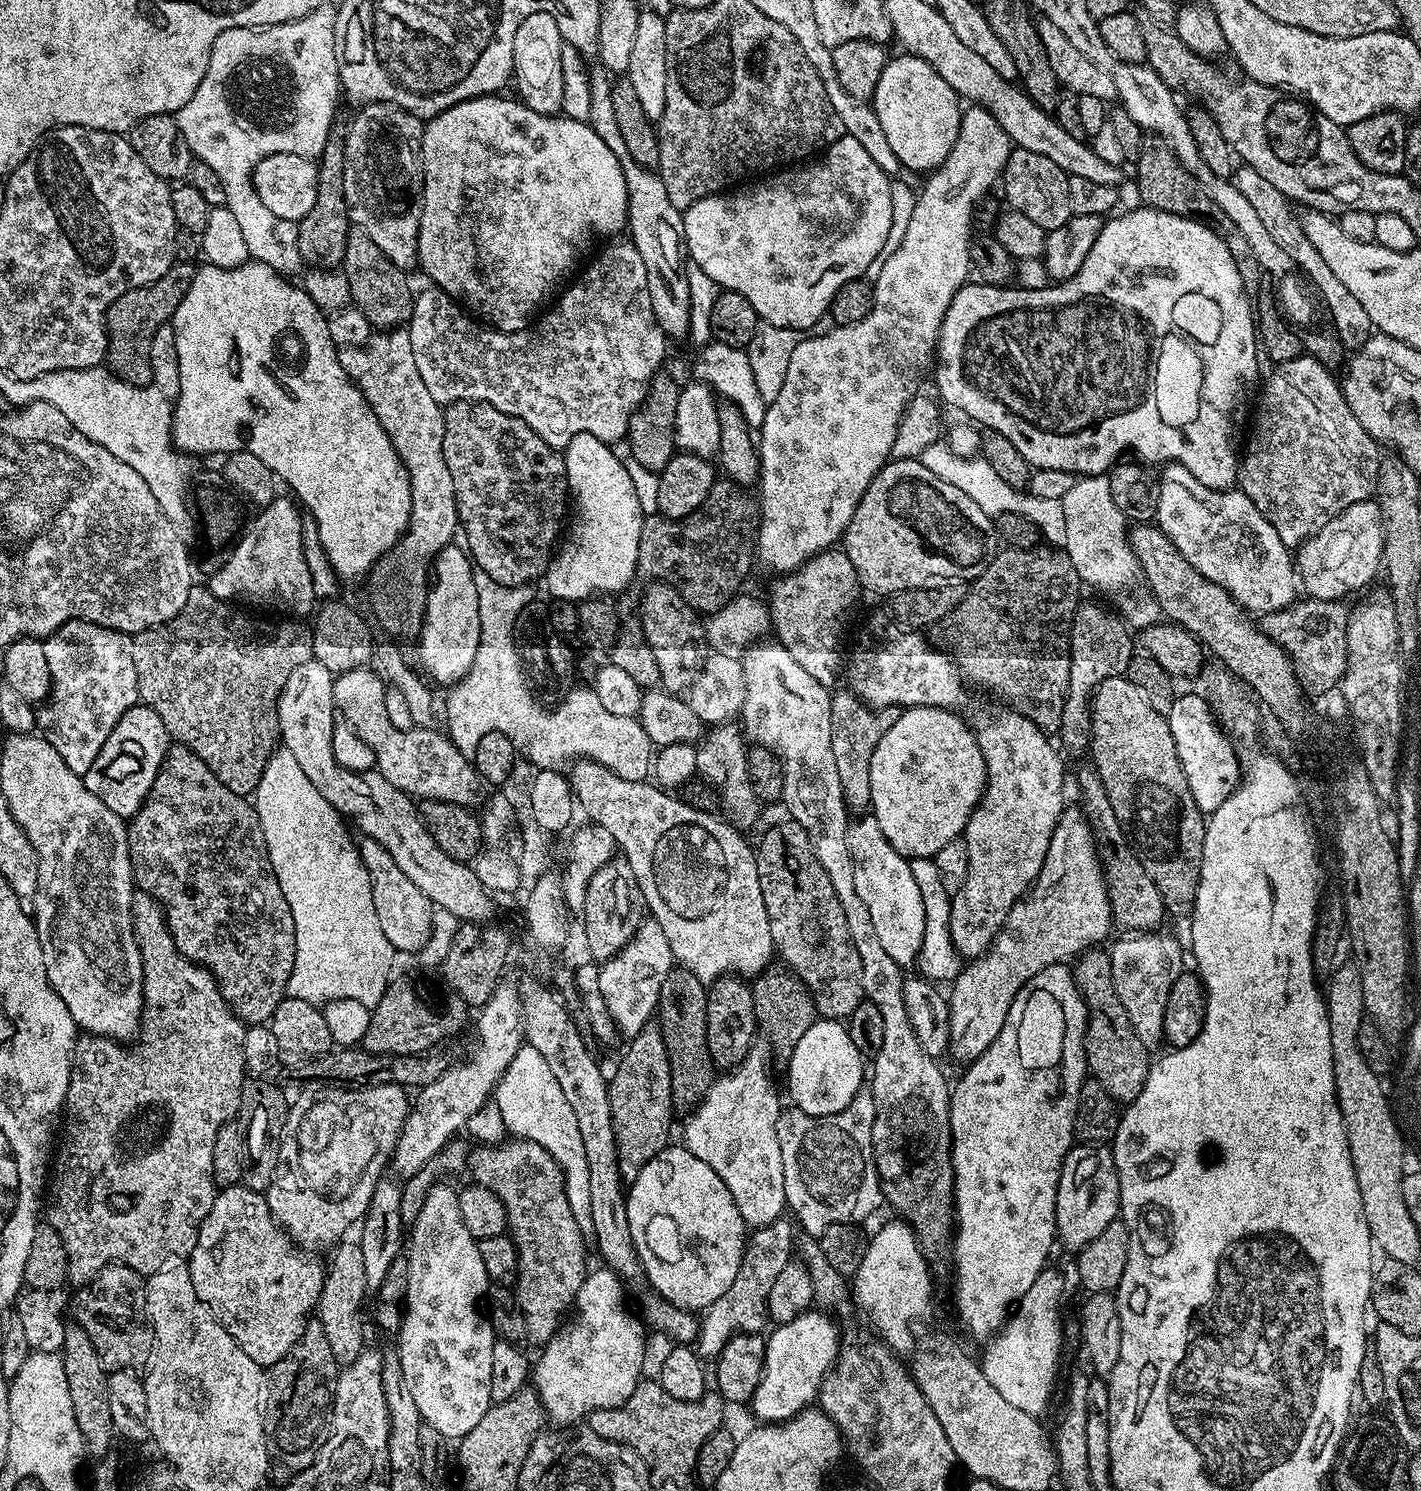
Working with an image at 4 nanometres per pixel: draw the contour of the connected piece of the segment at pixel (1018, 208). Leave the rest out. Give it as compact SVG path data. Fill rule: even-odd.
M1013 147L1002 177L1004 196L1008 199L1007 207L1011 211L1026 214L1026 218L1038 222L1038 226L1045 230L1060 228L1073 217L1068 177L1069 175L1059 169L1057 163L1052 162L1050 158L1031 150Z

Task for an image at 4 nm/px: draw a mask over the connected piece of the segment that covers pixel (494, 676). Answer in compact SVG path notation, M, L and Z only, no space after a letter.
M483 574L477 575L474 580L474 590L478 594L478 618L480 619L480 641L478 654L474 654L474 662L470 670L461 680L447 689L446 694L456 700L456 704L449 704L446 700L442 704L442 716L446 720L452 716L452 708L456 708L456 720L452 724L476 724L476 740L481 741L486 734L506 734L510 742L514 742L517 753L528 755L537 769L559 769L560 764L567 765L577 760L593 760L611 770L622 779L647 781L654 768L654 745L647 737L646 730L637 717L618 717L610 714L602 706L598 694L591 687L580 688L572 692L568 700L559 701L560 709L551 712L551 707L545 706L532 694L532 689L520 667L520 659L516 653L514 642L514 622L523 608L534 598L533 589L528 586L511 588L494 582L494 578Z

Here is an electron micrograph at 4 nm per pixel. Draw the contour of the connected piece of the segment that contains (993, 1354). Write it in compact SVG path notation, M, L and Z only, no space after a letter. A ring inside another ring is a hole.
M1052 1266L1045 1267L1038 1278L1034 1278L1034 1286L1030 1286L1015 1305L1004 1327L991 1337L988 1353L982 1359L990 1386L994 1386L1010 1406L1037 1418L1043 1417L1047 1410L1052 1387L1056 1384L1056 1363L1060 1360L1060 1299L1063 1296L1063 1278Z

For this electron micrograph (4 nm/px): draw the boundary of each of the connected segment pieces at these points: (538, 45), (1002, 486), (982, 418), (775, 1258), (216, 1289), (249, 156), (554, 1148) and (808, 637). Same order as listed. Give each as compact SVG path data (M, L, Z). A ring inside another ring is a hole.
M539 12L530 14L518 26L518 34L514 34L514 58L512 59L512 71L515 83L520 83L519 99L530 110L534 110L543 116L555 116L565 107L564 99L564 39L560 36L560 24L550 14Z
M942 440L932 443L919 460L928 470L933 471L942 481L955 486L962 493L969 495L975 503L981 507L982 512L990 517L1001 516L1002 513L1018 514L1024 516L1030 522L1034 522L1041 537L1051 547L1063 547L1066 544L1067 531L1063 502L1054 498L1038 498L1036 495L1027 494L1021 489L1007 486L1006 482L983 458L965 458L954 454L949 445Z
M1143 206L1133 212L1127 213L1124 217L1109 219L1107 223L1101 227L1098 235L1096 235L1094 246L1090 246L1090 254L1086 254L1086 262L1082 262L1078 274L1074 274L1069 280L1049 283L1048 287L1044 289L1024 289L1019 286L997 286L983 282L969 282L960 288L954 298L954 302L950 302L950 310L946 310L946 318L940 327L940 340L936 343L934 376L936 372L936 388L940 391L938 396L945 405L948 403L952 408L961 408L961 410L969 416L965 416L969 421L975 422L977 425L985 424L983 427L987 429L987 431L997 432L1006 438L1010 438L1010 442L1014 442L1014 447L1018 449L1018 454L1022 454L1022 458L1026 458L1026 462L1032 465L1033 469L1049 468L1050 470L1066 470L1073 474L1079 474L1081 477L1099 476L1107 473L1109 469L1124 456L1122 454L1127 448L1133 448L1133 450L1141 456L1136 455L1141 461L1149 462L1148 460L1160 460L1159 462L1175 462L1186 466L1186 470L1190 470L1190 474L1194 474L1194 478L1198 478L1198 482L1202 482L1202 486L1228 490L1237 483L1240 474L1240 461L1242 459L1240 431L1242 431L1243 428L1245 431L1246 428L1246 421L1244 420L1244 396L1251 394L1252 380L1262 380L1259 374L1259 362L1262 356L1258 351L1258 329L1256 322L1248 318L1248 310L1251 307L1252 301L1249 300L1247 294L1244 293L1242 276L1238 272L1238 266L1235 260L1232 258L1232 251L1229 250L1226 246L1226 242L1214 229L1208 227L1206 224L1201 224L1198 220L1187 220L1178 214L1170 214L1169 212L1158 210L1157 208Z
M781 1218L772 1222L770 1226L755 1229L747 1237L742 1254L742 1266L736 1267L738 1275L735 1276L734 1283L731 1284L730 1290L726 1290L726 1294L722 1294L722 1298L718 1298L718 1302L707 1308L700 1320L698 1352L701 1357L719 1356L722 1346L737 1330L758 1333L765 1331L764 1324L769 1323L770 1290L774 1281L778 1279L782 1266L786 1266L794 1256L792 1228L794 1229L794 1224L791 1219Z
M237 1186L217 1191L214 1206L198 1230L198 1242L187 1257L190 1278L198 1298L214 1314L214 1318L258 1362L261 1368L271 1369L287 1354L290 1346L302 1338L302 1330L315 1313L324 1285L325 1261L311 1251L301 1251L291 1236L272 1218L263 1191Z
M326 2L310 14L284 24L231 28L218 34L210 50L210 66L206 66L206 74L202 74L202 82L198 82L198 90L194 90L194 98L174 113L178 130L182 130L182 138L186 138L186 146L190 146L193 157L210 166L221 179L226 190L226 207L242 229L249 257L266 262L266 266L289 278L295 277L295 272L299 273L302 268L297 221L278 218L260 206L258 194L252 189L252 171L270 154L298 154L309 158L319 158L323 154L333 131L336 103L342 100L334 46L336 9L335 3Z
M527 1044L521 1045L506 1074L500 1079L494 1093L494 1101L505 1122L507 1131L517 1139L538 1142L564 1172L567 1201L574 1211L575 1221L586 1238L593 1237L592 1215L590 1214L590 1170L587 1169L586 1152L583 1149L582 1134L570 1107L558 1085L550 1066L542 1054Z
M829 550L820 552L817 556L812 556L801 568L794 572L781 575L780 580L772 588L772 593L766 599L766 607L770 613L770 624L776 628L775 639L790 650L794 662L814 678L814 682L825 686L832 686L836 680L836 675L842 672L842 656L840 660L840 643L844 640L844 627L848 624L848 611L852 608L852 603L856 600L858 593L858 581L856 571L850 562L850 558L843 550Z

